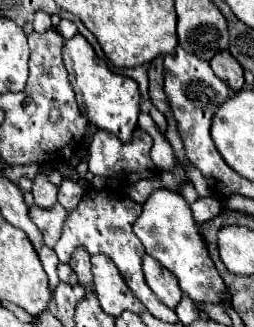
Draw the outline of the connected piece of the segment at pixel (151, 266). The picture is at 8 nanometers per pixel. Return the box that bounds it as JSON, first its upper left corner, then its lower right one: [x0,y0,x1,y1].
[142,256,182,310]

